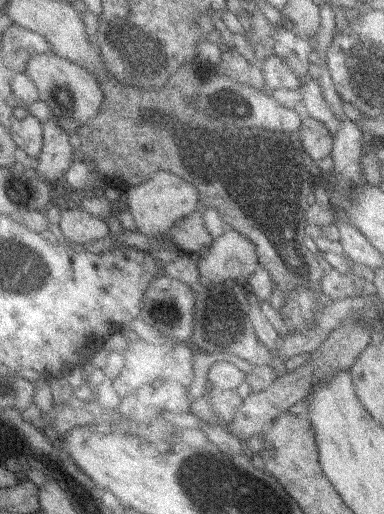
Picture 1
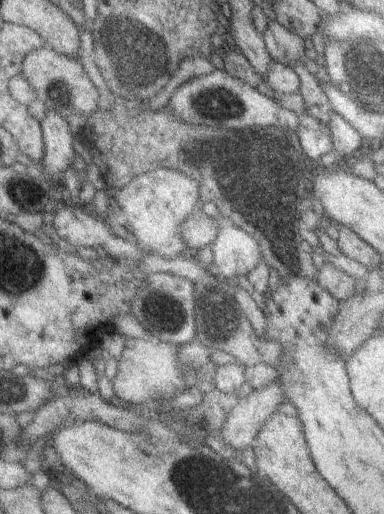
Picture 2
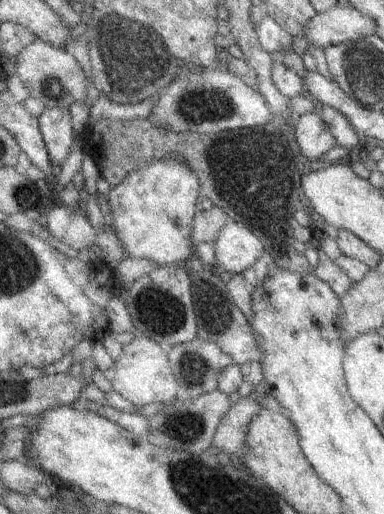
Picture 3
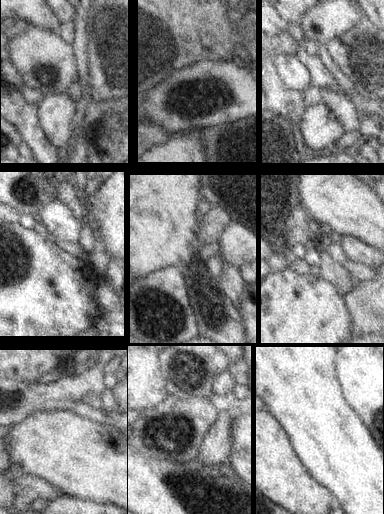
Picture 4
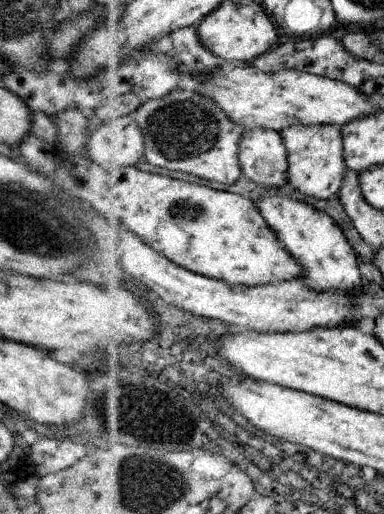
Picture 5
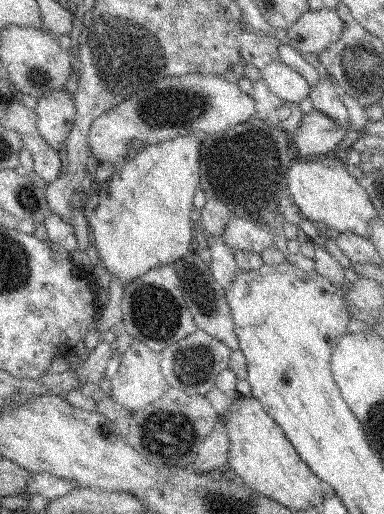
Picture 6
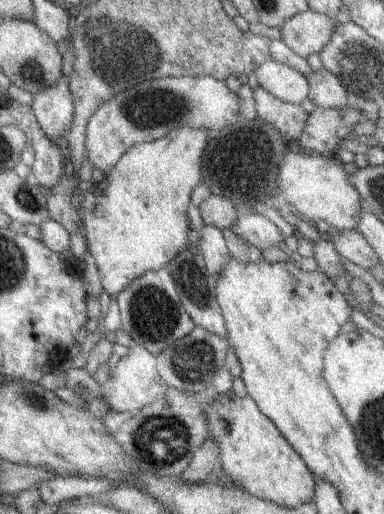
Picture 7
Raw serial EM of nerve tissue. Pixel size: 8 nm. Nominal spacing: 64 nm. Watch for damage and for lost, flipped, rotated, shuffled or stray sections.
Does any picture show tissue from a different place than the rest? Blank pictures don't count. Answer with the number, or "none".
5

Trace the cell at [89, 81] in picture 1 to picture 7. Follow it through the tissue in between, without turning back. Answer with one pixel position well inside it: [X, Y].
[29, 57]

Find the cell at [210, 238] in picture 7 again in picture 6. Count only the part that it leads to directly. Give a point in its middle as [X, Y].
[224, 266]

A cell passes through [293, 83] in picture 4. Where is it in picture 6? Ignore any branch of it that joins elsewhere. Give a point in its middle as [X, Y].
[288, 83]

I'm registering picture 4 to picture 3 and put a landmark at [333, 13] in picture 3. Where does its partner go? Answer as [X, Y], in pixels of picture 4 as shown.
[338, 4]

